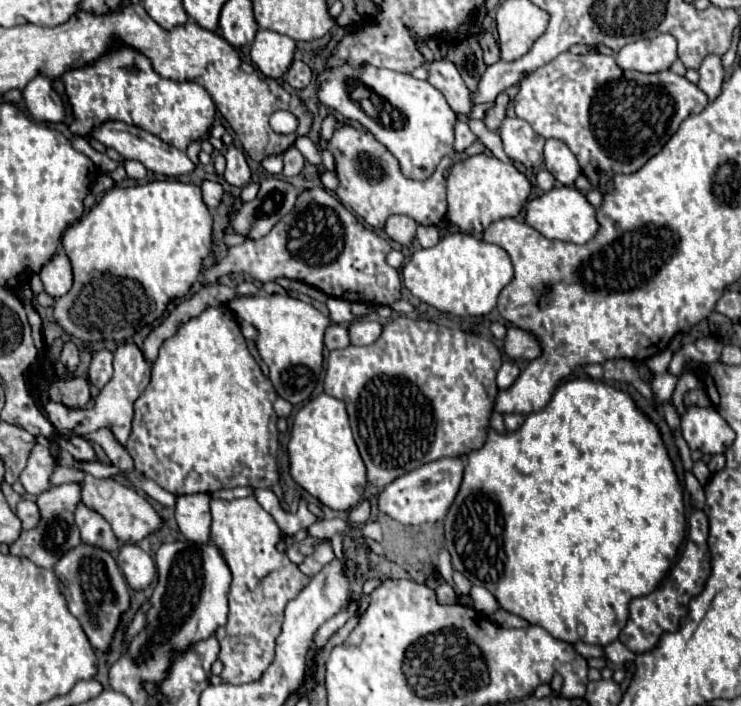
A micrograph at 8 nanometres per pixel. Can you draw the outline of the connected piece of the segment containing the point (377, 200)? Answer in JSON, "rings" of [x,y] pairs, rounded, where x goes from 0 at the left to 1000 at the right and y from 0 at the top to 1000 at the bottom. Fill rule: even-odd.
{"rings":[[[468,180],[466,186],[449,188],[444,203],[436,203],[452,222],[457,268],[452,271],[460,288],[471,290],[484,307],[490,307],[501,322],[517,324],[525,305],[541,302],[557,307],[565,319],[590,319],[603,302],[601,282],[601,239],[606,239],[609,225],[601,222],[584,251],[574,256],[555,256],[538,242],[536,225],[498,188]]]}

